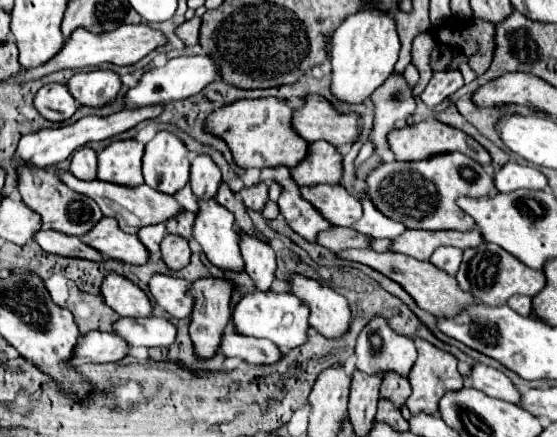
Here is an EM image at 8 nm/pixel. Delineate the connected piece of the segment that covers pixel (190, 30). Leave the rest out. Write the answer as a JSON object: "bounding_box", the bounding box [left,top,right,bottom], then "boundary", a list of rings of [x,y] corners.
{"bounding_box":[176,16,200,44],"boundary":[[[194,16],[192,20],[186,20],[176,28],[176,36],[184,44],[196,44],[198,42],[198,28],[200,28],[200,18]]]}

